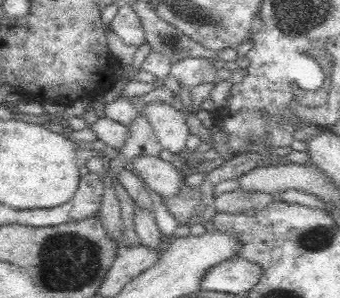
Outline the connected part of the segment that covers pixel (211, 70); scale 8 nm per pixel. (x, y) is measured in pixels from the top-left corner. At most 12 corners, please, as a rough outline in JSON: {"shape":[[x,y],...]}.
{"shape":[[190,57],[172,64],[170,77],[189,88],[214,83],[217,68]]}

